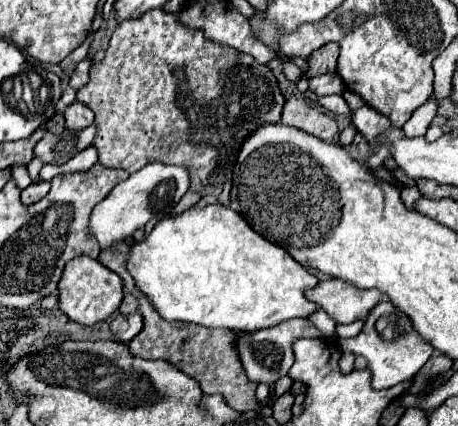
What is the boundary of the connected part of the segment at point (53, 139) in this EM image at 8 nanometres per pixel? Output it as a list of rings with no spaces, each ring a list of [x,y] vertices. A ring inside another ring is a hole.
[[[89,126],[81,132],[69,132],[69,130],[61,134],[45,132],[35,146],[35,158],[41,158],[45,164],[65,164],[77,152],[91,146],[95,134],[97,134],[95,126]]]

